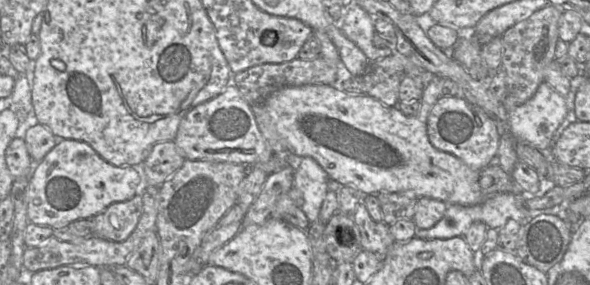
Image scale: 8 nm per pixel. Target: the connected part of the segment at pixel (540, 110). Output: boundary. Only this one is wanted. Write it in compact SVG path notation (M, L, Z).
M542 82L536 93L525 103L509 111L509 133L502 133L499 140L499 148L496 162L509 175L511 175L518 157L515 151L516 142L527 143L538 150L550 149L552 137L563 122L568 112L566 98L559 94L548 83Z

